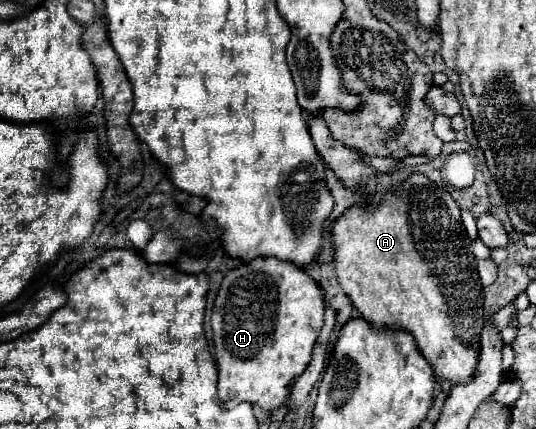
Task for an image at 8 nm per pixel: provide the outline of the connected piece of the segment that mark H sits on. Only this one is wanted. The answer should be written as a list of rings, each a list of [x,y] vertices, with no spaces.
[[[257,258],[227,272],[211,314],[223,406],[253,402],[263,412],[287,406],[295,378],[311,362],[311,350],[323,326],[323,308],[321,286],[291,262]]]

